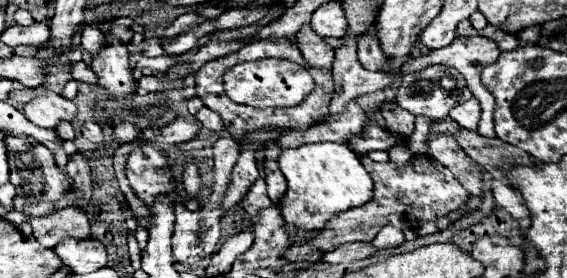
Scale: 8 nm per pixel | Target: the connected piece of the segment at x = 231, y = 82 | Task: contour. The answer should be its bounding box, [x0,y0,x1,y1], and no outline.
[223,59,315,107]

